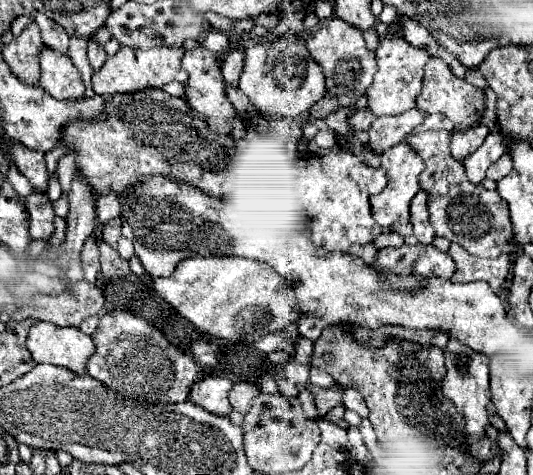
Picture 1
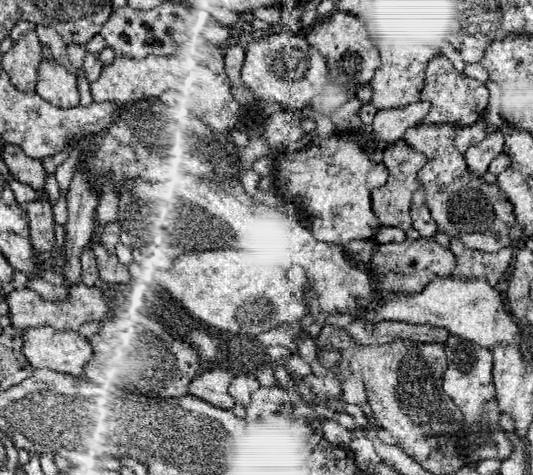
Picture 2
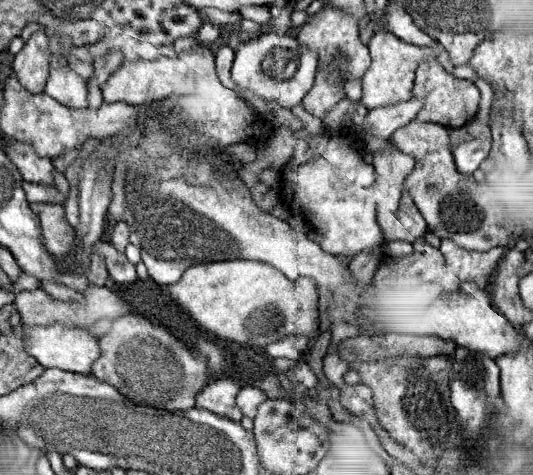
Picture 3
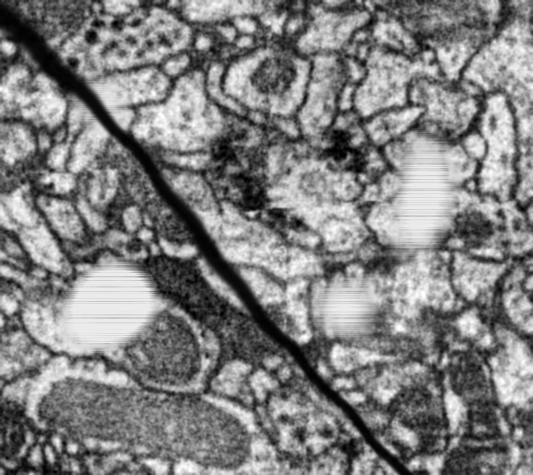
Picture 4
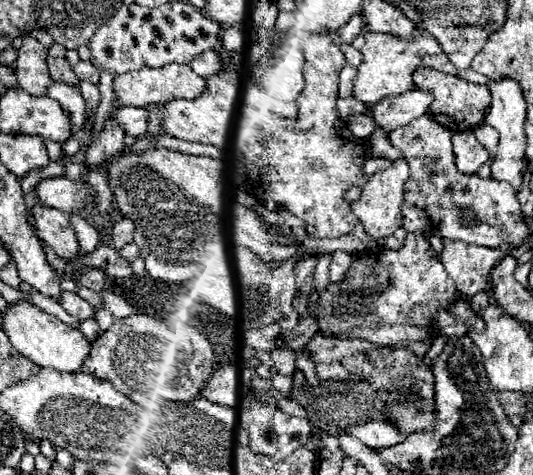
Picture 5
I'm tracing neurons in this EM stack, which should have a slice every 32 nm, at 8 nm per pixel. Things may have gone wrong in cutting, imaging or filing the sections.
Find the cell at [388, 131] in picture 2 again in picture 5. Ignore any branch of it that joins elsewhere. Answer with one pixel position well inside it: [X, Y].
[398, 111]

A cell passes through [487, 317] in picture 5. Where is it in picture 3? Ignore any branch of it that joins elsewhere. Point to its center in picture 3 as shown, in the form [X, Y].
[525, 378]

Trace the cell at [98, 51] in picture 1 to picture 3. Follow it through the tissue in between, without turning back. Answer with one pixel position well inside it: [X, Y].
[101, 75]

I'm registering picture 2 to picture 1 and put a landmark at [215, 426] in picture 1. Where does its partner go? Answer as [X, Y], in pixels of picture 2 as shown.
[217, 420]

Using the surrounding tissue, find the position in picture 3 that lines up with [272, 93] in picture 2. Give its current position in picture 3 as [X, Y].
[261, 93]

